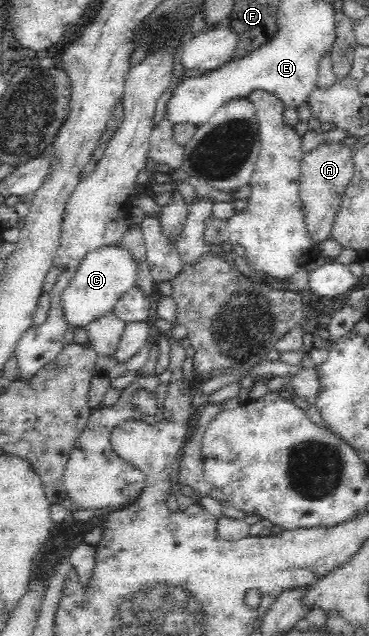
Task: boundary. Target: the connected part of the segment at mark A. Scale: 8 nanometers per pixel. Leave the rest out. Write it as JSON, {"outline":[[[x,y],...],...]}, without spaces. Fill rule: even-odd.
{"outline":[[[342,142],[328,143],[305,153],[301,160],[299,172],[299,203],[302,208],[306,235],[312,248],[319,248],[324,240],[331,238],[336,216],[341,203],[353,178],[353,151]]]}

